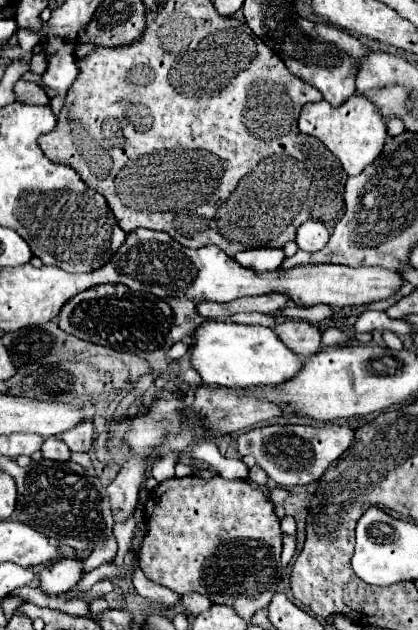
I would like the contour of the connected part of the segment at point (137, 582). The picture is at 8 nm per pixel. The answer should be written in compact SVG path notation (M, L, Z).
M134 568L134 572L132 572L132 584L134 584L134 588L136 588L136 592L138 592L140 596L144 596L144 598L148 598L148 600L152 600L152 602L164 604L164 606L168 606L168 608L174 608L174 606L178 604L178 600L180 600L180 596L176 596L172 590L168 590L168 588L164 588L164 586L160 586L160 584L150 582L150 580L142 574L140 568Z

